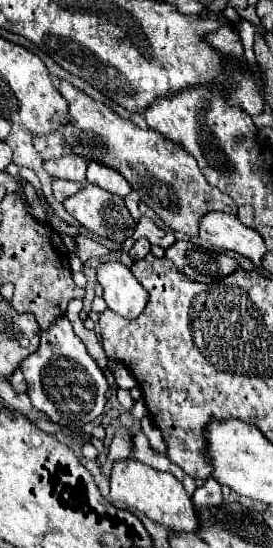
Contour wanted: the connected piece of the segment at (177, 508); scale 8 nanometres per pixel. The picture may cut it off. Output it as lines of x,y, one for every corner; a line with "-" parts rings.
134,459
116,461
110,475
110,497
116,503
124,503
132,509
138,509
154,523
160,523
172,531
192,531
196,529
196,513
192,499
186,495
182,483
164,471
156,471
150,465
138,463

